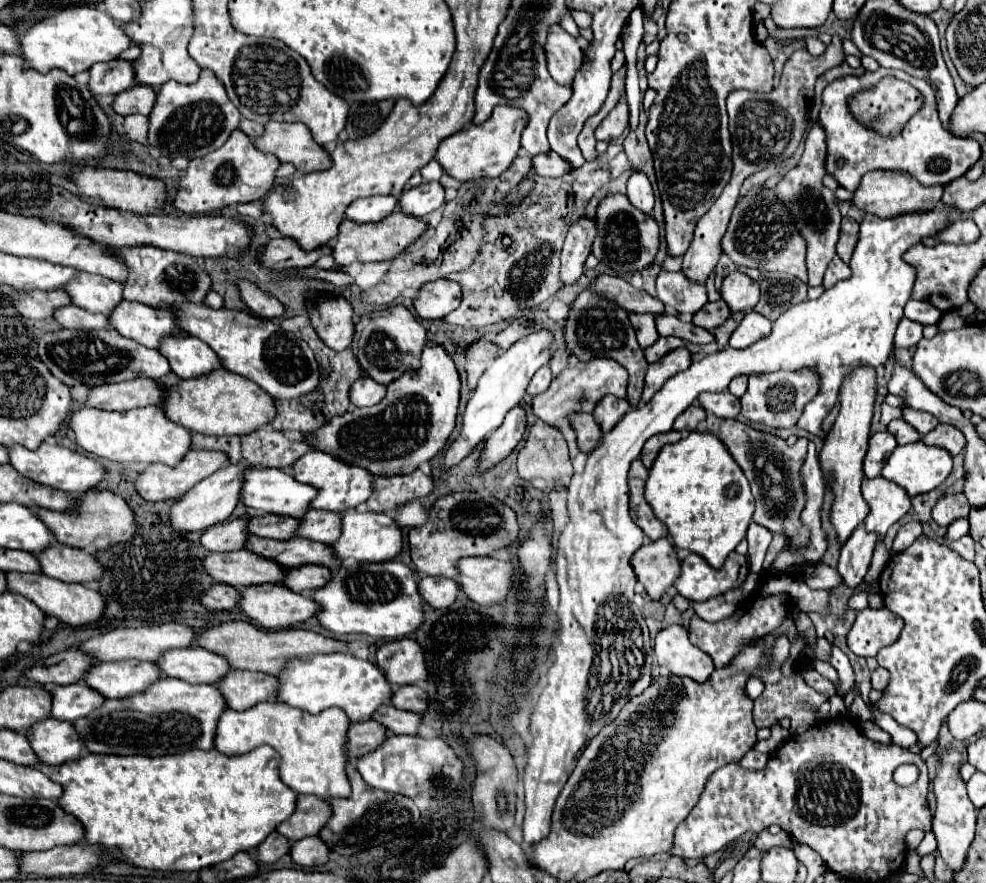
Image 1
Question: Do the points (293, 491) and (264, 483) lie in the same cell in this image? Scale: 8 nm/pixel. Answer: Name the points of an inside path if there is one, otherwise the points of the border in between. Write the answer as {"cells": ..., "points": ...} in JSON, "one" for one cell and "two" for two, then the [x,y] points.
{"cells":"one","points":[[278,491]]}

